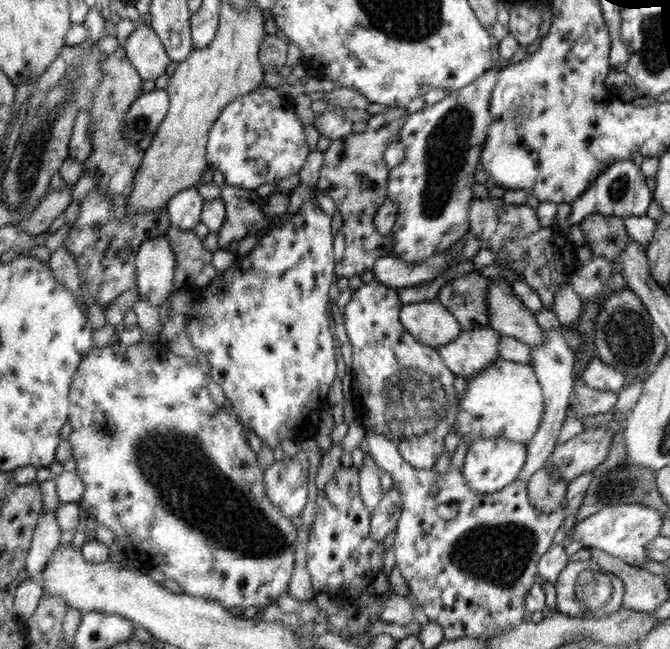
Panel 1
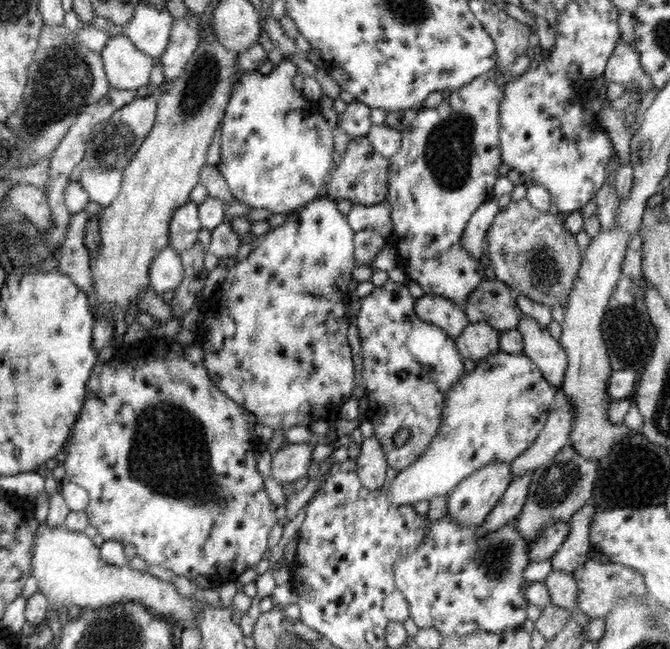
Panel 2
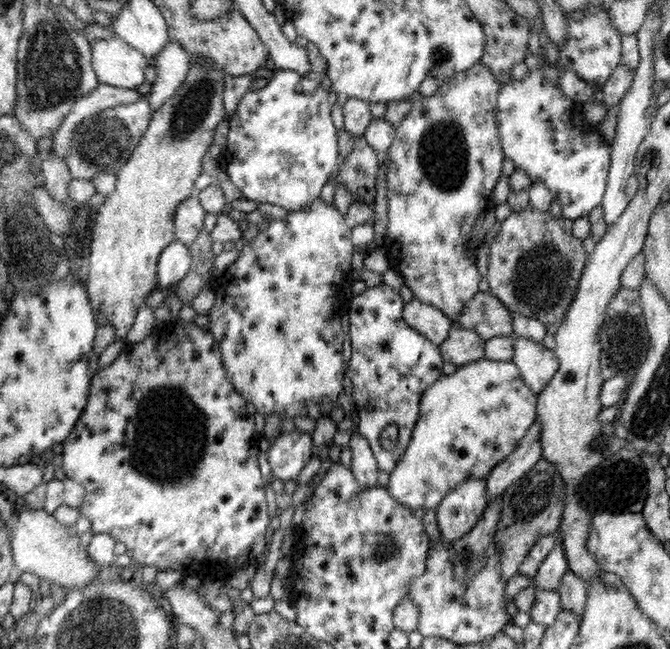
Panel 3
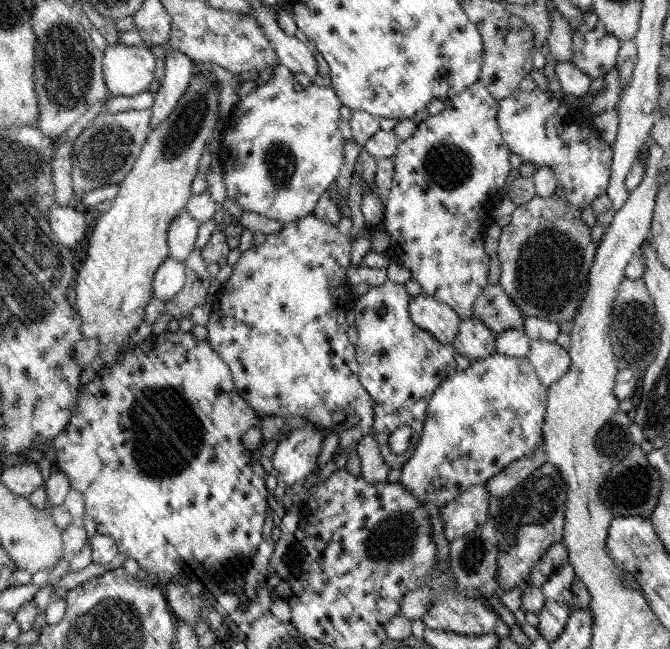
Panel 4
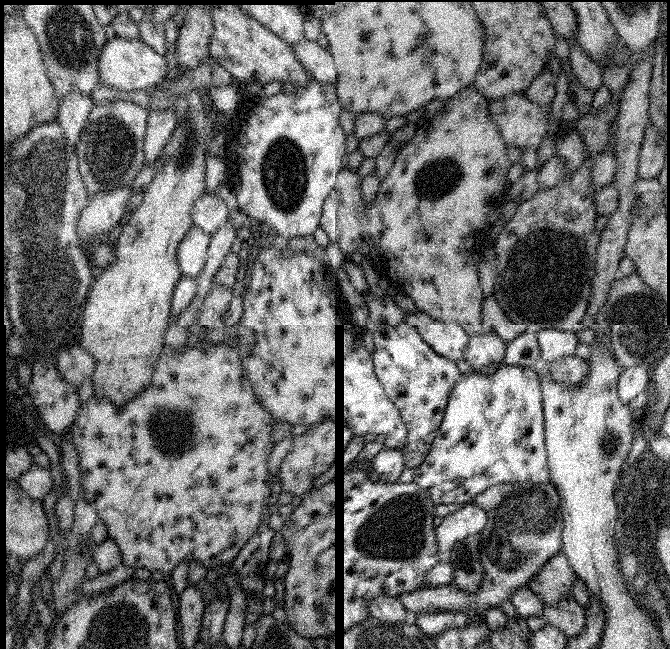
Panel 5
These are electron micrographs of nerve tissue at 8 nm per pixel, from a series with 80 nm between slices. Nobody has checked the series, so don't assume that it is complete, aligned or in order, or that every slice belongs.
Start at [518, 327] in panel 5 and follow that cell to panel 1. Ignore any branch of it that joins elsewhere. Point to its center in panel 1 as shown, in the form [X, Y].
[465, 295]

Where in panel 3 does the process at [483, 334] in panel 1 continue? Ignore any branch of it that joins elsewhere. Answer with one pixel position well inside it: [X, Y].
[464, 347]

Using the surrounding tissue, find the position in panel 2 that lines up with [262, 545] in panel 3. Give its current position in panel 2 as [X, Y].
[264, 546]

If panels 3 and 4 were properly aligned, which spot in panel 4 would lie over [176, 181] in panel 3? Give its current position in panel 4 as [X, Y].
[174, 189]

